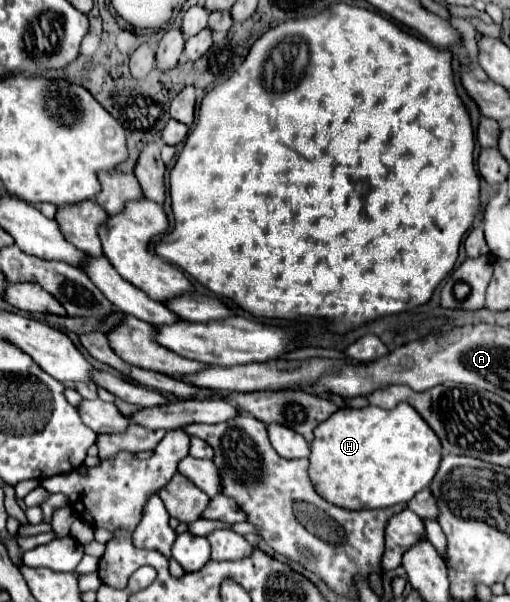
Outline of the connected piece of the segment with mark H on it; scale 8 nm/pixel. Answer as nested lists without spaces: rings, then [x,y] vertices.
[[[398,405],[394,411],[386,411],[380,407],[364,407],[364,409],[338,409],[326,423],[320,423],[314,429],[314,441],[310,443],[310,481],[320,497],[328,503],[360,511],[360,509],[382,509],[392,507],[396,503],[410,501],[418,491],[426,489],[436,475],[438,463],[442,459],[440,439],[434,435],[430,425],[410,407]]]

